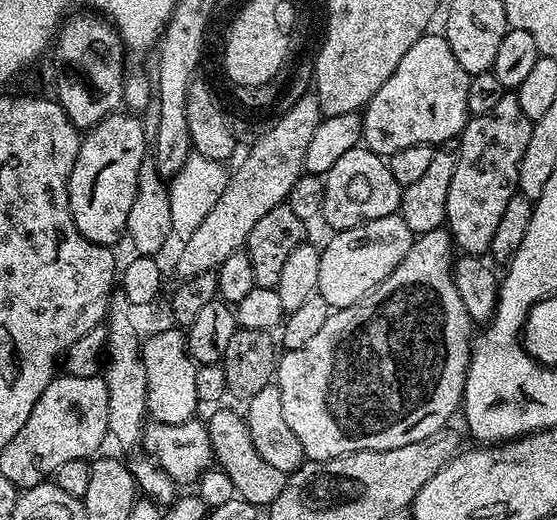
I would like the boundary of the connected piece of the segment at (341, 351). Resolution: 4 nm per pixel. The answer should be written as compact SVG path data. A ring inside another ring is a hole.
M444 227L420 233L414 239L411 250L407 250L407 258L403 258L403 262L399 262L399 266L395 266L395 270L383 283L375 286L375 290L368 292L358 304L330 311L327 322L323 322L321 329L306 345L290 348L278 359L275 383L279 386L279 394L283 394L283 414L287 417L287 426L291 426L295 438L299 438L308 459L330 460L339 458L345 452L395 450L399 446L419 442L422 438L431 438L431 434L442 431L448 425L445 423L452 418L453 411L456 408L458 411L462 407L465 394L465 375L469 369L469 354L471 341L475 336L475 328L467 314L467 309L463 306L463 298L459 298L459 290L455 290L455 278L451 267L454 259L454 240Z

